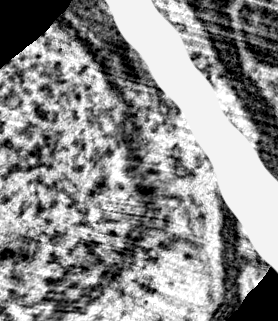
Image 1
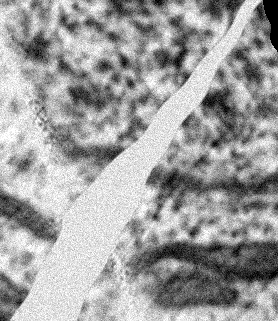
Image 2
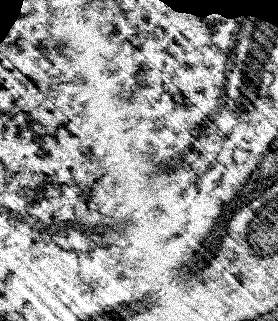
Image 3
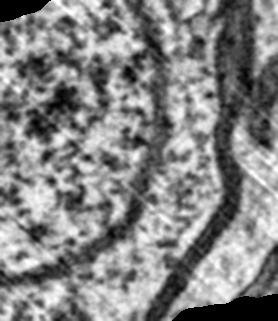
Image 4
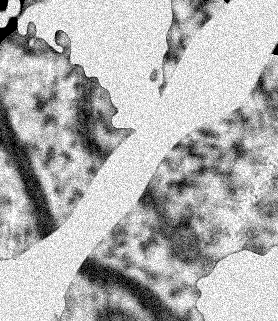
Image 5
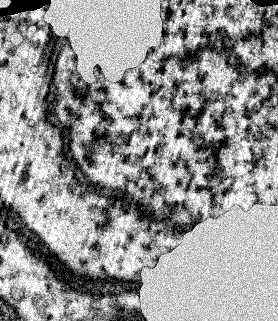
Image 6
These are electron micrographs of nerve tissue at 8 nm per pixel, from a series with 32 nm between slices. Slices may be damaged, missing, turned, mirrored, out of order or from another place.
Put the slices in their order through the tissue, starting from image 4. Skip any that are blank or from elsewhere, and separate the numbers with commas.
4, 5, 2, 6, 3, 1

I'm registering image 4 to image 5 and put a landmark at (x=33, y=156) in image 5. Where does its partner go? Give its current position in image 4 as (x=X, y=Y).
(x=175, y=257)

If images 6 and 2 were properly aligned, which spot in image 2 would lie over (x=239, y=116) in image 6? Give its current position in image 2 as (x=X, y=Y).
(x=233, y=59)

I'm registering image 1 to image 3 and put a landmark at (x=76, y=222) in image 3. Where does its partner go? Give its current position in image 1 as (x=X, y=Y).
(x=133, y=236)

